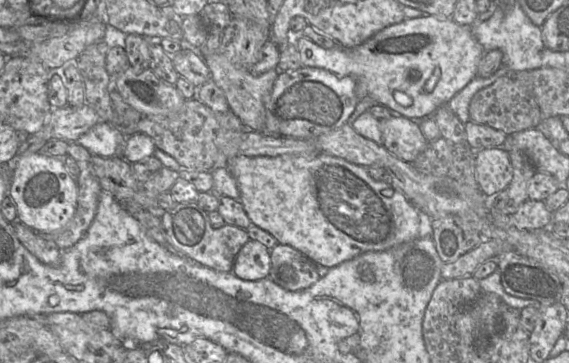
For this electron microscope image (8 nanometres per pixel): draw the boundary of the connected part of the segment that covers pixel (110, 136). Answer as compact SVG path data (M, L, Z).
M101 121L83 134L76 143L93 155L111 158L122 157L125 140L126 137L117 128Z

